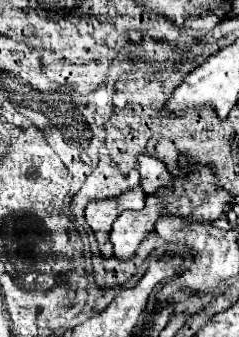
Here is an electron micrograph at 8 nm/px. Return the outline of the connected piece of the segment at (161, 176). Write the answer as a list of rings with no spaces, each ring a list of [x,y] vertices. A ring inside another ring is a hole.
[[[140,154],[138,156],[138,172],[140,172],[140,186],[146,194],[154,194],[162,186],[170,186],[172,178],[166,170],[164,162],[160,162],[154,156]]]

